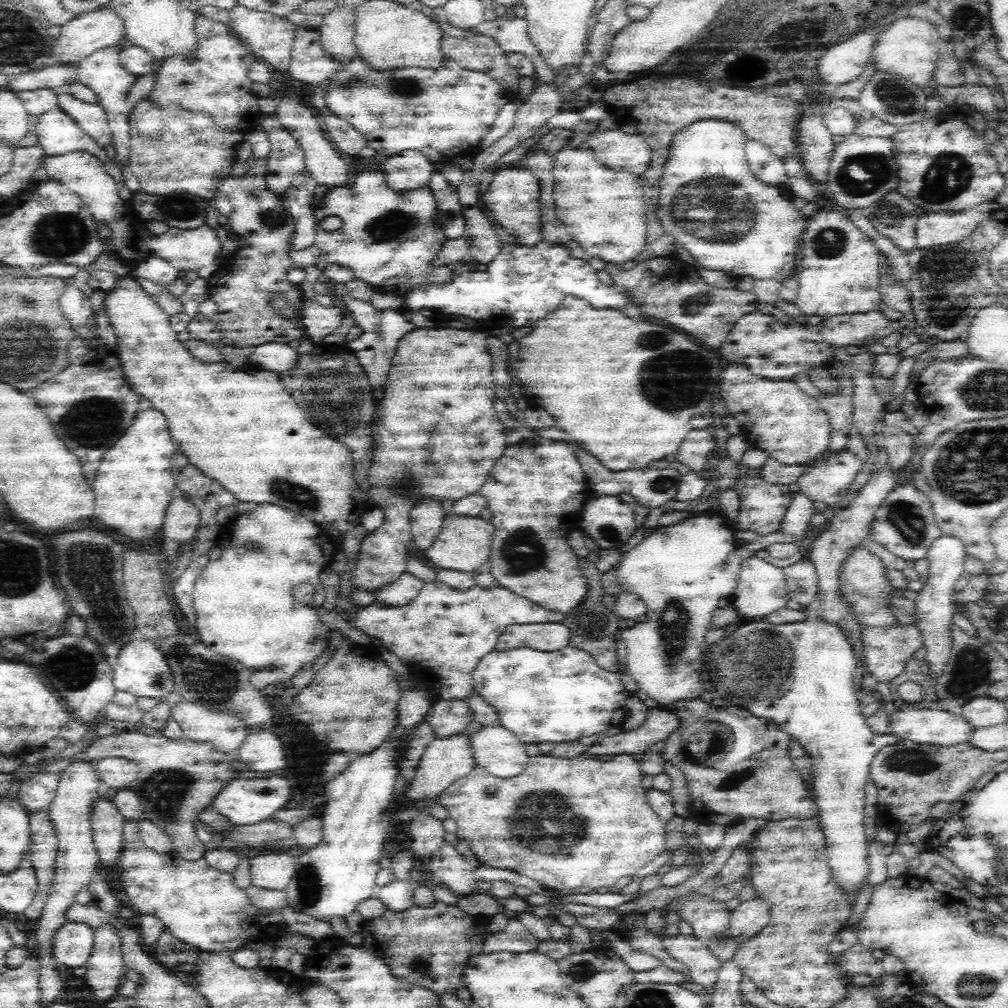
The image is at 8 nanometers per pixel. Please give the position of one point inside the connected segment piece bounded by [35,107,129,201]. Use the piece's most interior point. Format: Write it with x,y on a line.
57,133

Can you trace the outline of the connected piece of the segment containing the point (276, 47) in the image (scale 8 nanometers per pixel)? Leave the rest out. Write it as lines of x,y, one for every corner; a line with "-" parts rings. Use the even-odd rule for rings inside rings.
236,4
234,10
228,13
228,24
234,34
244,47
256,57
272,68
273,71
286,72
291,62
291,51
293,48
293,34
297,27
292,21
276,17
268,12
250,10
245,6

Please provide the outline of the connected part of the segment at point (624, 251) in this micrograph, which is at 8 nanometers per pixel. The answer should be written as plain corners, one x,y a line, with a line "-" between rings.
562,148
553,160
553,196
556,216
586,254
611,264
630,262
646,245
646,204
638,176
612,172
598,164
588,148

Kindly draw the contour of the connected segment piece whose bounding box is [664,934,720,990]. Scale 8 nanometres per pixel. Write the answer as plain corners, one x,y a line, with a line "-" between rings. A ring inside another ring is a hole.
694,934
683,936
666,936
664,938
664,950
674,960
684,964
689,977
696,984
711,990
717,981
719,958
715,958

